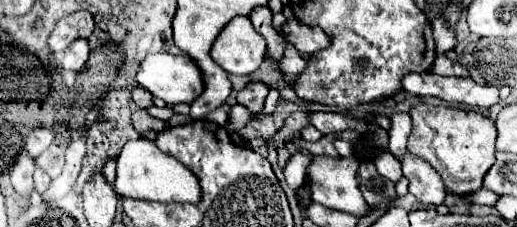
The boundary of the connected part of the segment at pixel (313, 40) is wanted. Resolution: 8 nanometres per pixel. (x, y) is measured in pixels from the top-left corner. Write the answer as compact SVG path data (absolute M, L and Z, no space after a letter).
M295 17L287 19L283 23L281 33L287 39L287 43L291 43L297 51L301 51L305 55L313 55L313 53L329 47L329 37L325 37L319 27L303 25Z

